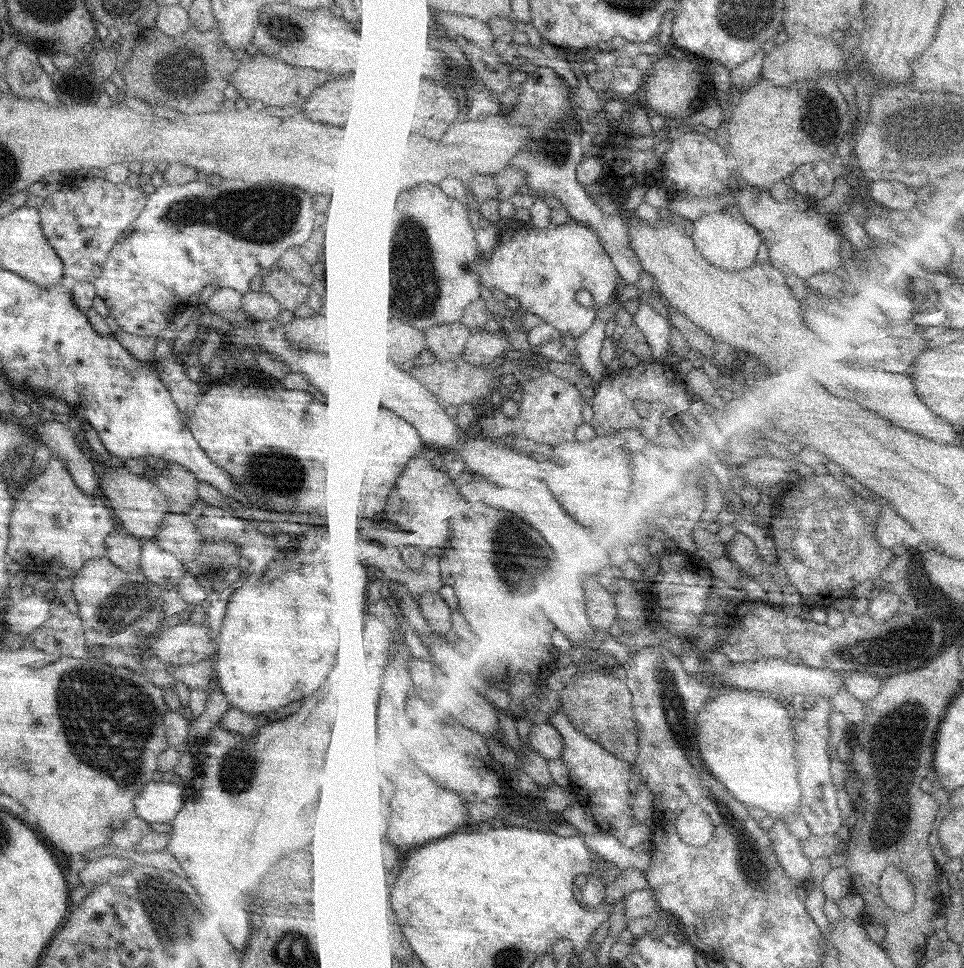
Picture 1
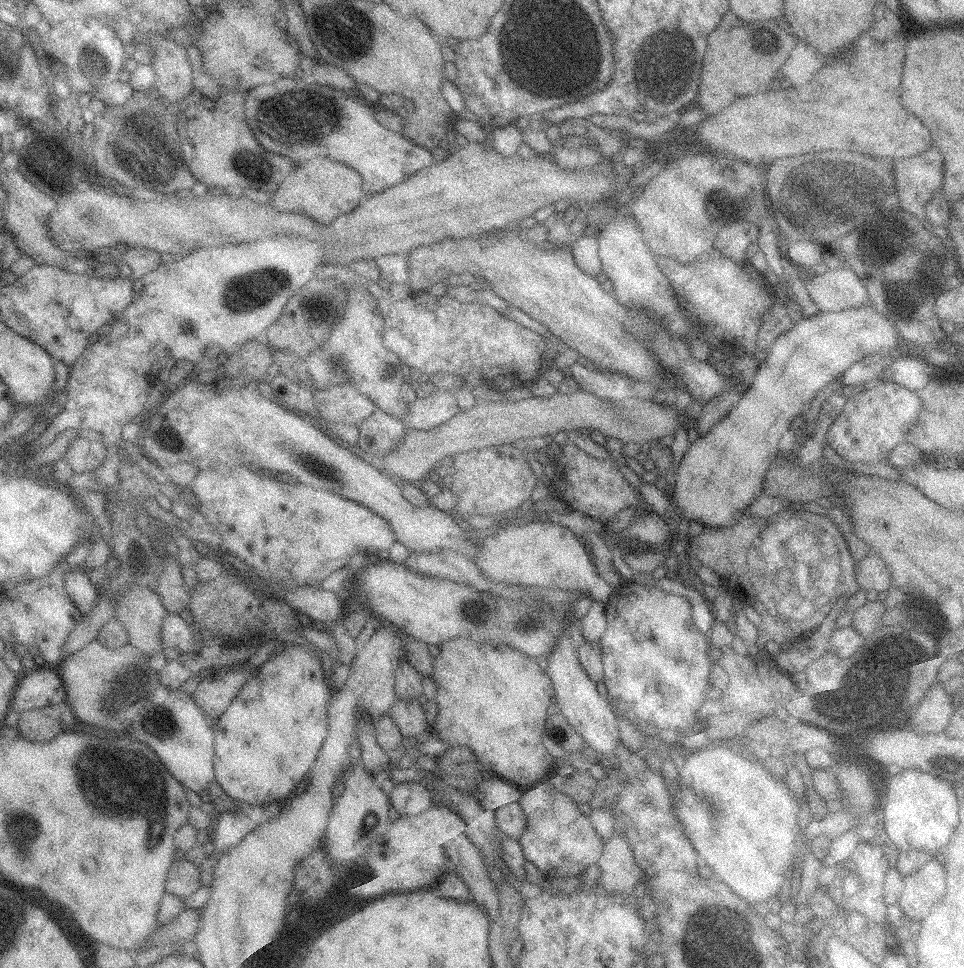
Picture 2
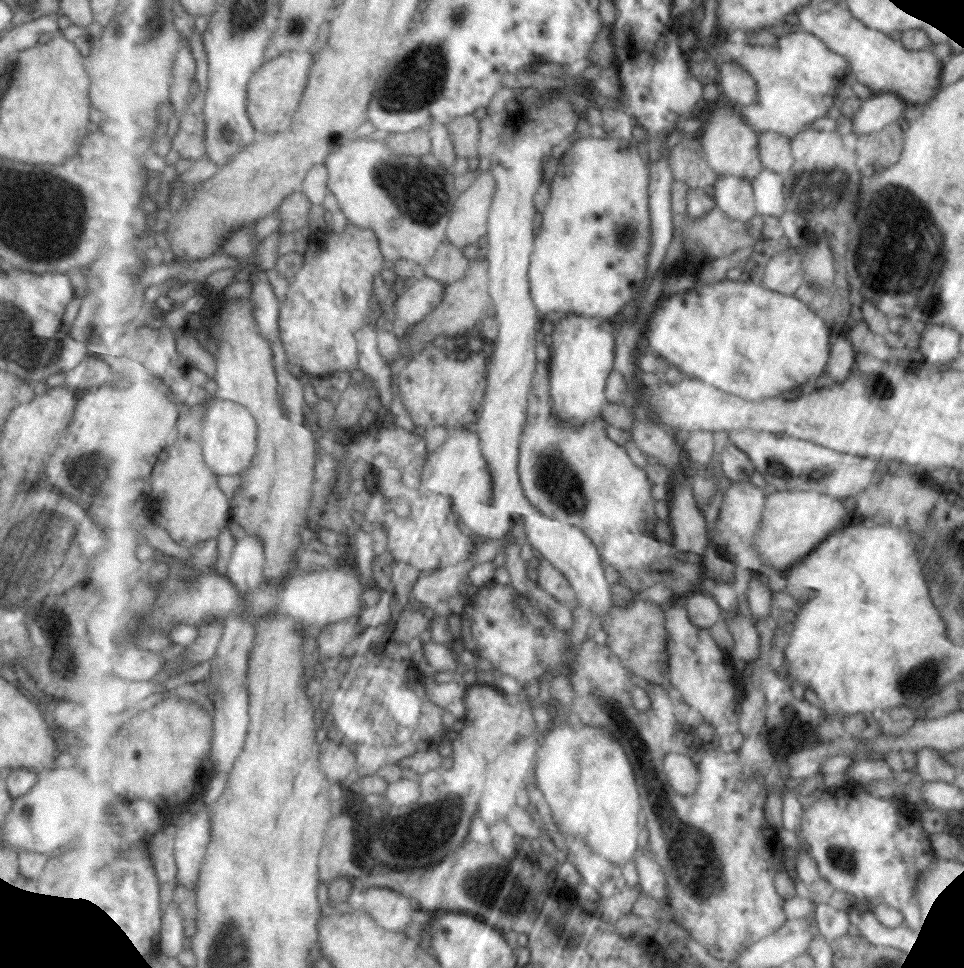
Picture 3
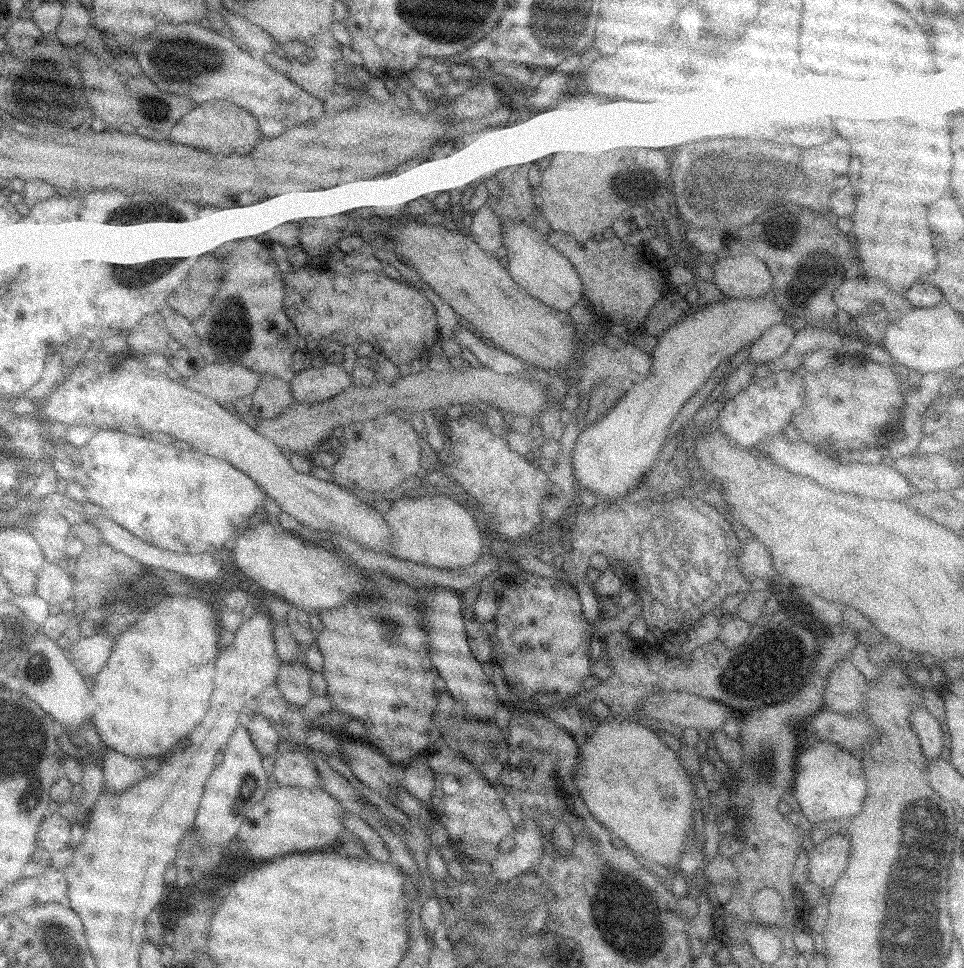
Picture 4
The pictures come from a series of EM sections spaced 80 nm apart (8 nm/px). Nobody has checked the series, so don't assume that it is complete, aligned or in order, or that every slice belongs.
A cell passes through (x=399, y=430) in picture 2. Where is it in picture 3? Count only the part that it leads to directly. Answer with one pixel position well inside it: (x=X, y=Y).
(x=446, y=266)

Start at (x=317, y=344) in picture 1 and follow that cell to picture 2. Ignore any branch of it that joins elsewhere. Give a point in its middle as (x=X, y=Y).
(x=344, y=405)

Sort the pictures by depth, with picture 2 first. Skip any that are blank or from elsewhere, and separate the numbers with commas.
2, 4, 3, 1

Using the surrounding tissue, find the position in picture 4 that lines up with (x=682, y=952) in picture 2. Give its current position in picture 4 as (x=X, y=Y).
(x=591, y=923)

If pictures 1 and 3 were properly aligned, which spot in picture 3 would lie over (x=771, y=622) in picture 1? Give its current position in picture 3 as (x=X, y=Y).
(x=478, y=716)

